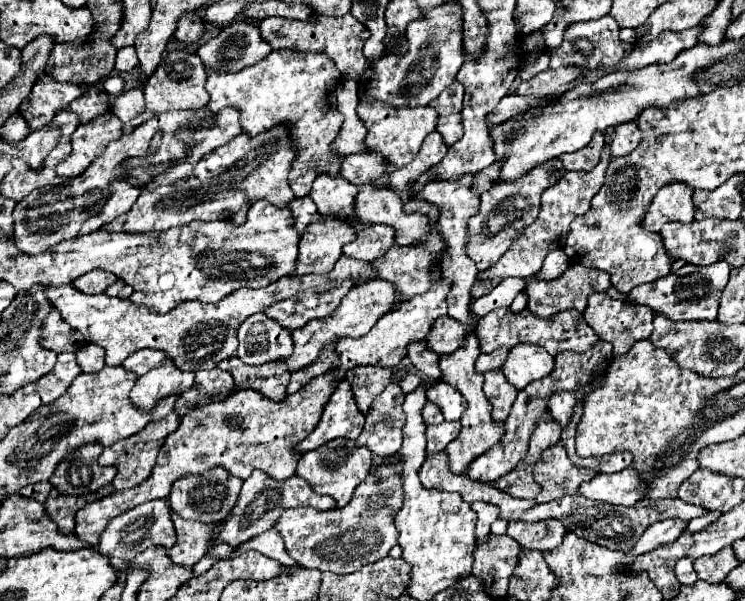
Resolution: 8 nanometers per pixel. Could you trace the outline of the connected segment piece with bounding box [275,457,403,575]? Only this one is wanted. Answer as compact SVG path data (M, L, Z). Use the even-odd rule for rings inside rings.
M385 457L375 473L371 473L353 493L351 501L347 507L343 509L335 509L335 511L317 511L311 507L299 507L299 509L287 509L283 511L279 523L275 525L275 529L281 533L281 537L285 539L285 547L287 553L299 561L303 567L309 569L319 569L319 571L331 571L331 573L355 573L359 567L381 561L389 555L389 551L397 545L397 529L395 529L395 513L403 507L403 481L399 477L399 469L395 469L395 465L391 467L391 457Z

